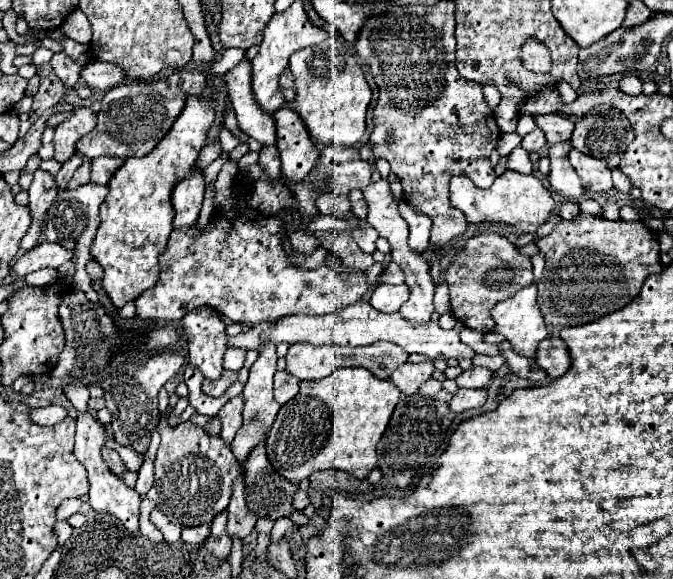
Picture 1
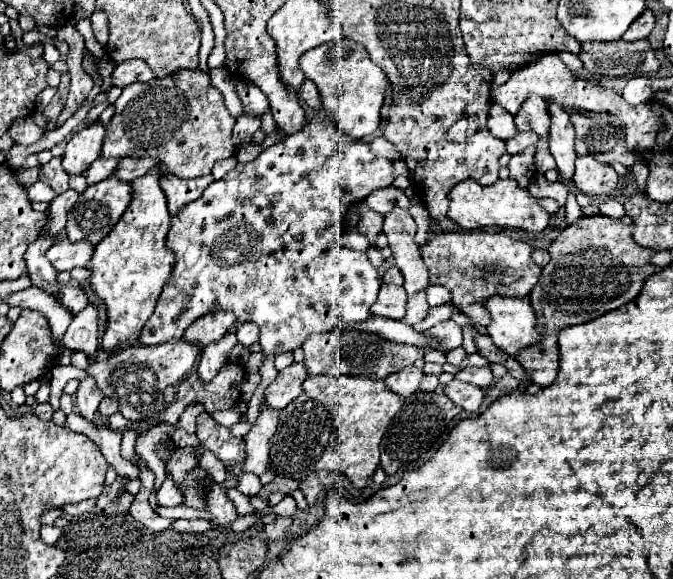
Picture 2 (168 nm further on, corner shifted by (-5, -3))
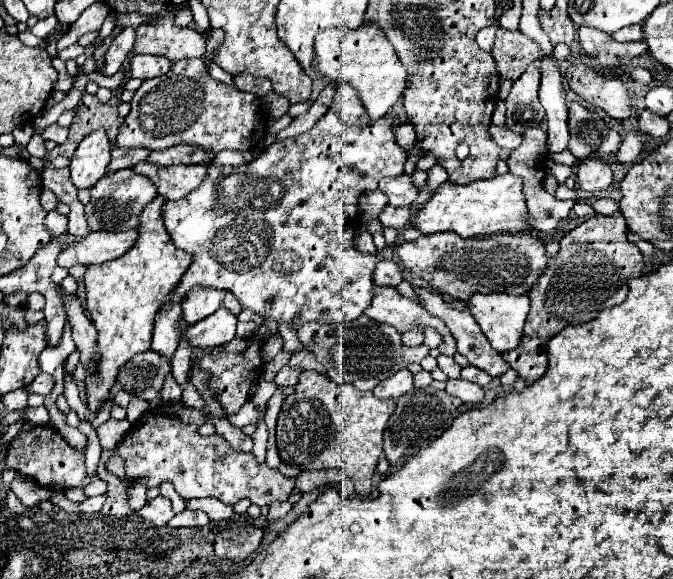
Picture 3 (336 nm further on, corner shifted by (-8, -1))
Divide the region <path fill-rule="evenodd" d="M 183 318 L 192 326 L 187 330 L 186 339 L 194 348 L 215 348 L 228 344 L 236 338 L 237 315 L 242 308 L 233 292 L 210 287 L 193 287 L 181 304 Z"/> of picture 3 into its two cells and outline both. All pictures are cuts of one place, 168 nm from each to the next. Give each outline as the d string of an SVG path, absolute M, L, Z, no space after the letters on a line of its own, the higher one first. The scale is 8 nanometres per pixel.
M193 287L181 304L183 318L188 324L195 324L211 316L213 312L227 309L232 315L239 315L242 308L233 292L210 287Z
M220 309L204 320L192 324L186 339L194 348L215 348L236 338L237 316L227 309Z

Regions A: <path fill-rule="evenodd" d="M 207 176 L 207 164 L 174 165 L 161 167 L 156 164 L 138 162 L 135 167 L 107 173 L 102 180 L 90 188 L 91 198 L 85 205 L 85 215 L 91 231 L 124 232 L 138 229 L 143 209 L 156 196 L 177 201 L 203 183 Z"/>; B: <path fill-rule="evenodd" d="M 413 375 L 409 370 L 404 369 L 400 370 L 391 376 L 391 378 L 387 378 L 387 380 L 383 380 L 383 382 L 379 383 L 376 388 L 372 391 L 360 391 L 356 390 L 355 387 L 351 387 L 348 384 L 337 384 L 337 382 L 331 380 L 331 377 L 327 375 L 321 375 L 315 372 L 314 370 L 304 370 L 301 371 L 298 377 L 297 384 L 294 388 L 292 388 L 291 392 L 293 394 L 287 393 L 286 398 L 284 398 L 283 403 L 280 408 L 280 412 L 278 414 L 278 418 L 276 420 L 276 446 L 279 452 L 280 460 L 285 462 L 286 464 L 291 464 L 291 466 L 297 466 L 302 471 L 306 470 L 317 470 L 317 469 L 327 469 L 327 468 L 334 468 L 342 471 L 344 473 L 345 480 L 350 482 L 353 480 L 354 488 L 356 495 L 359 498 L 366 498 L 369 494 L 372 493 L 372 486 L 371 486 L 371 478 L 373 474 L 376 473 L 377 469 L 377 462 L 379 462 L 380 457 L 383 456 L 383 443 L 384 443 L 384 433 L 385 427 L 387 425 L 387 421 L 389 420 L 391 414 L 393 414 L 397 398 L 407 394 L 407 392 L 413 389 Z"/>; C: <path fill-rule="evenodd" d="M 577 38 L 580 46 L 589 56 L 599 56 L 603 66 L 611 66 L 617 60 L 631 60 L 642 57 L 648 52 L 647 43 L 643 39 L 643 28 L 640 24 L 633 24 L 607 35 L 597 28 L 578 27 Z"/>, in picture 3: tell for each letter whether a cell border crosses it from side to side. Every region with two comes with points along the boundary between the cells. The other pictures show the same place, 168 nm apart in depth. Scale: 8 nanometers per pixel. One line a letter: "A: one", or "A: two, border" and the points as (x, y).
A: two, border (132, 169), (144, 174), (155, 186), (158, 194)
B: two, border (372, 391), (379, 398), (392, 398), (395, 401)
C: two, border (612, 35), (614, 39), (621, 42), (642, 39)

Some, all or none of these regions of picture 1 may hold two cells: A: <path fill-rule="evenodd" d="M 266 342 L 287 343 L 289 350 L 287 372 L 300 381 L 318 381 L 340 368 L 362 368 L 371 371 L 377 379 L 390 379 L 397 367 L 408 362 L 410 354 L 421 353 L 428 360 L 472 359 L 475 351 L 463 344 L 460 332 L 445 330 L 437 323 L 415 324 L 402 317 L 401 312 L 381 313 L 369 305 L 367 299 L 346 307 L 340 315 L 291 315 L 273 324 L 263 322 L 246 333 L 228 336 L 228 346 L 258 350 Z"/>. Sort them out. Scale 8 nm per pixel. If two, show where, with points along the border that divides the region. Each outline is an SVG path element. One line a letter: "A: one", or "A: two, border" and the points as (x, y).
A: two, border (290, 346), (297, 341), (319, 344), (333, 342), (349, 346), (390, 341), (410, 353)

